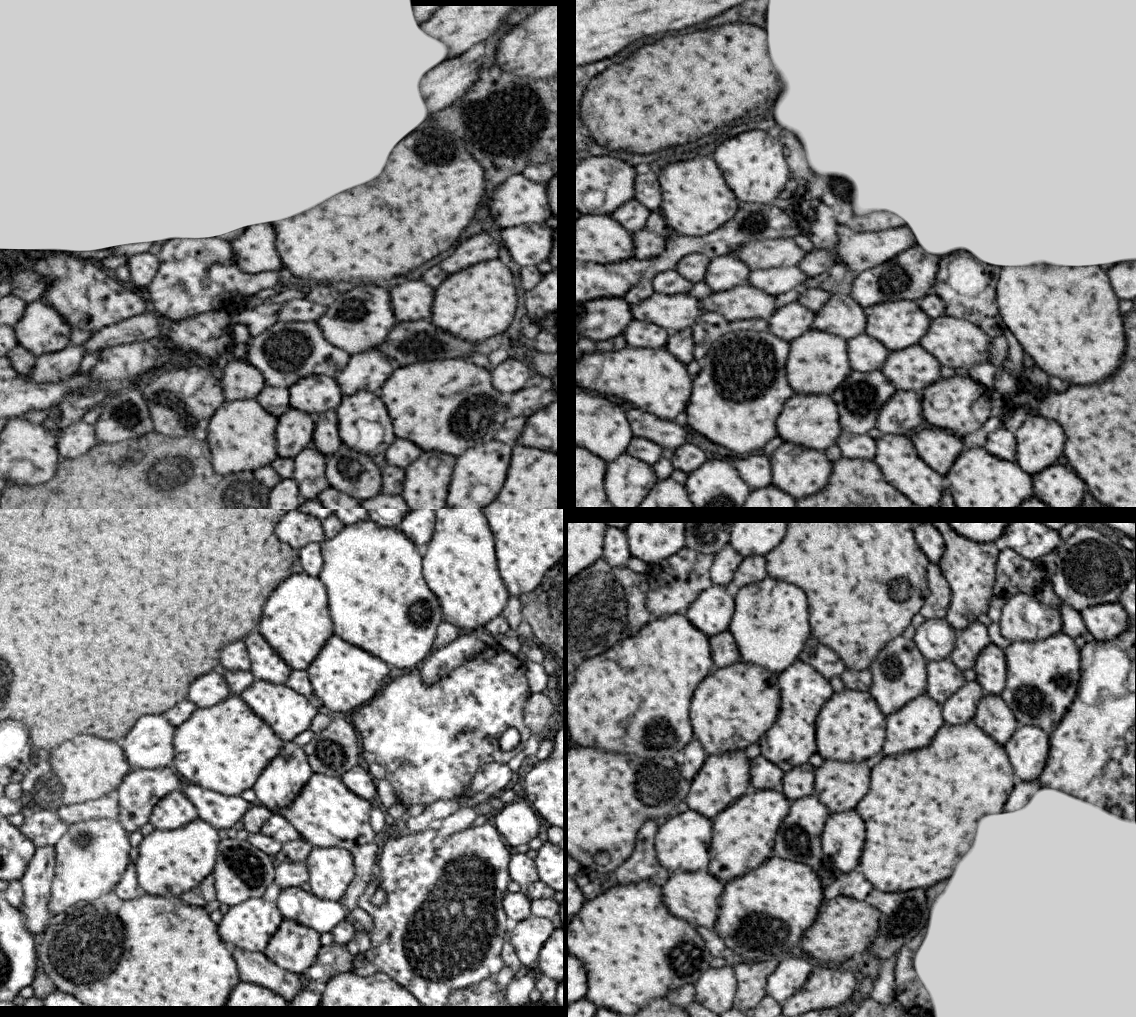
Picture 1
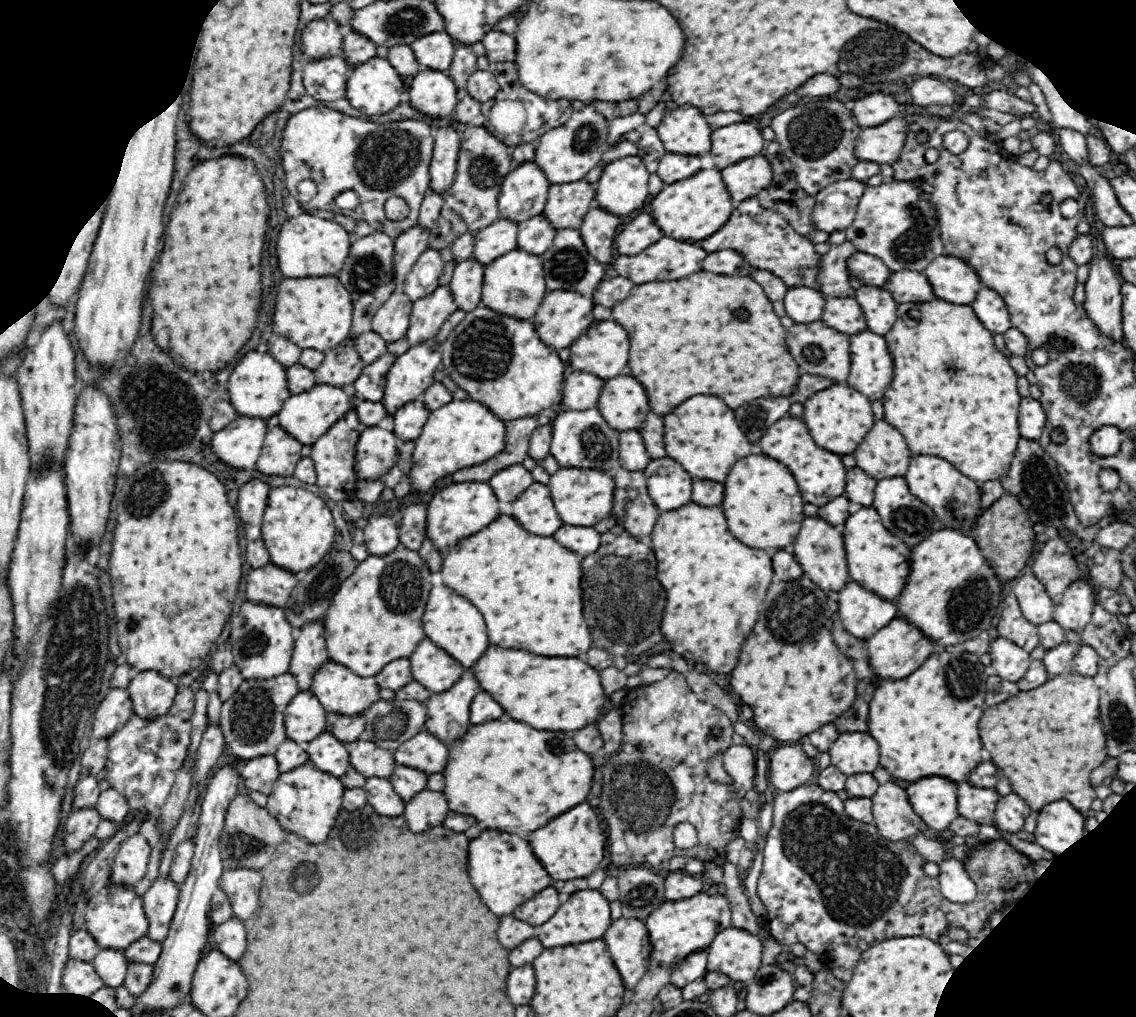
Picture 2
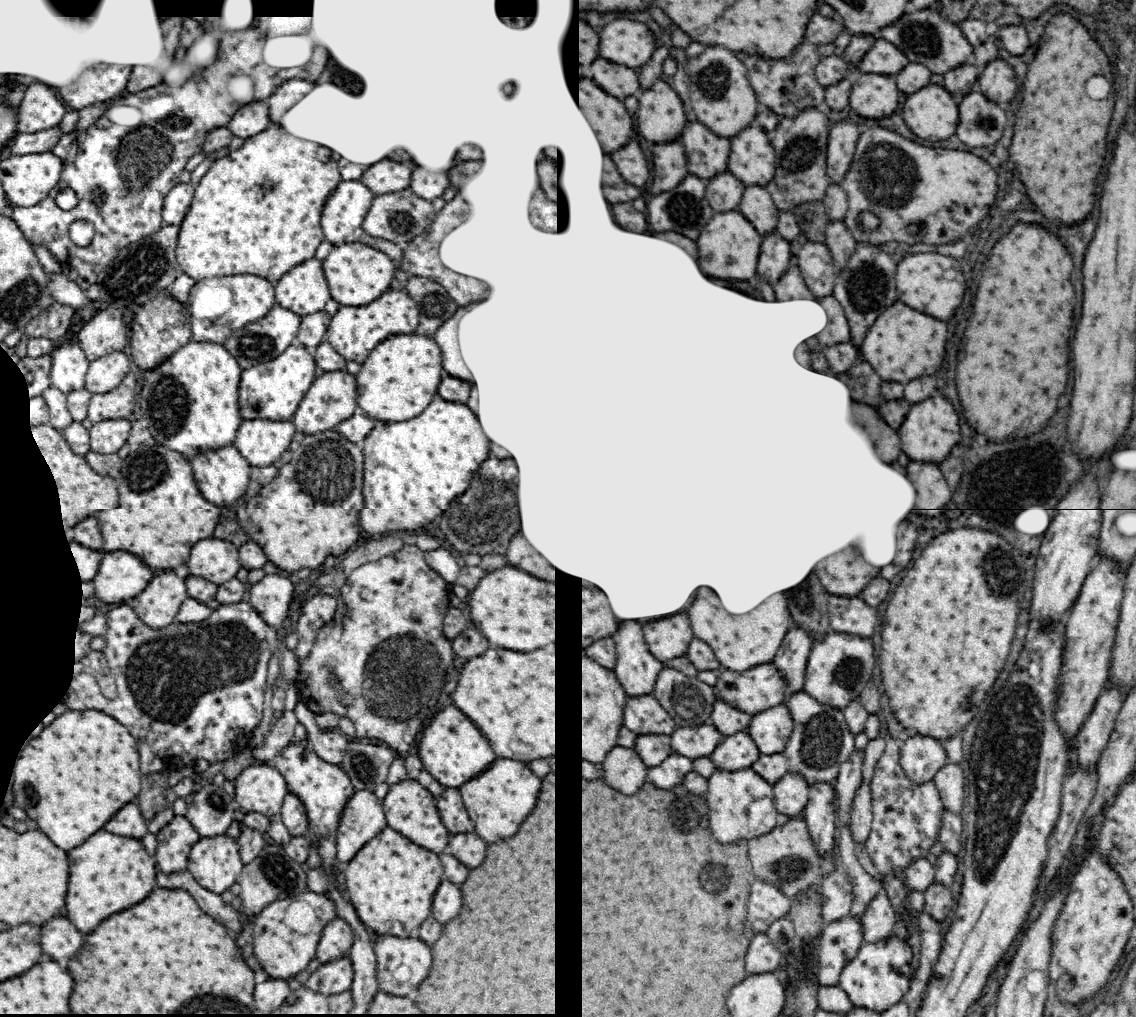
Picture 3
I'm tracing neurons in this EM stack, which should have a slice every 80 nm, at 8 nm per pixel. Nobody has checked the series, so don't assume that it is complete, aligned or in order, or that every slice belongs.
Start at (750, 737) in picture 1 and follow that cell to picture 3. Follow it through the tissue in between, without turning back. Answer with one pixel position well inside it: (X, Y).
(397, 380)

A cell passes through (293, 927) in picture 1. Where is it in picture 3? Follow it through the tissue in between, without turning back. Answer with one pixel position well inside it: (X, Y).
(172, 842)

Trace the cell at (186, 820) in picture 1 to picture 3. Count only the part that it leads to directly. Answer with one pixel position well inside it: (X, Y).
(336, 937)

